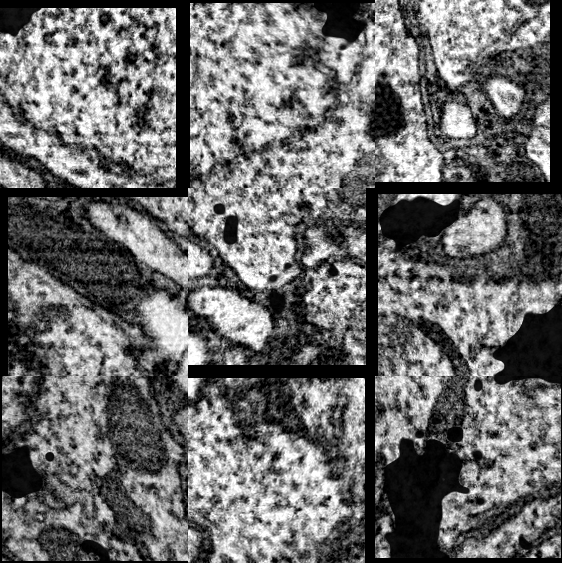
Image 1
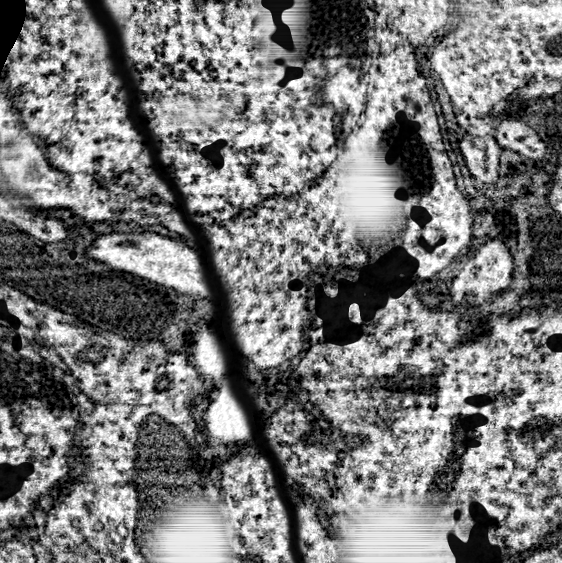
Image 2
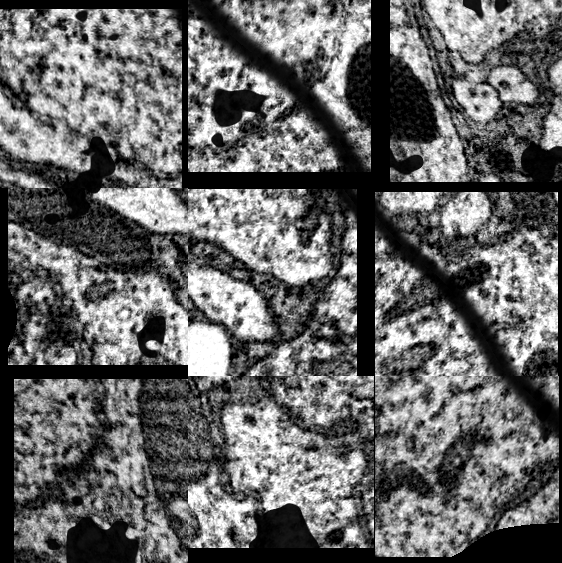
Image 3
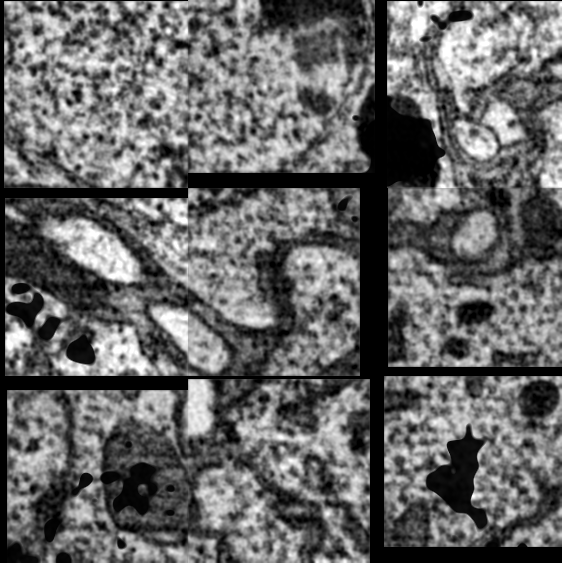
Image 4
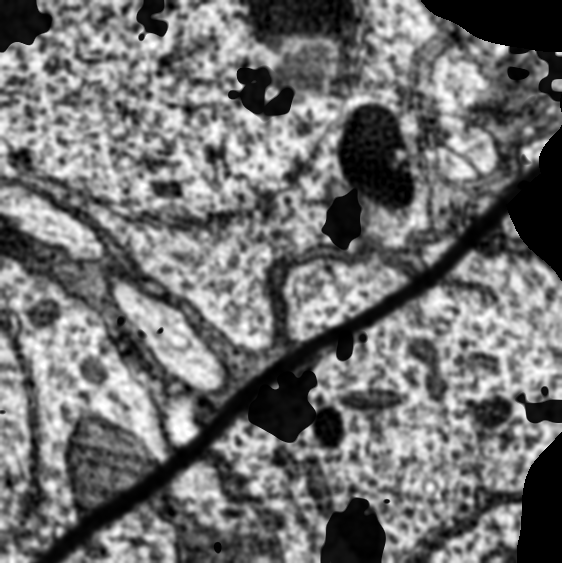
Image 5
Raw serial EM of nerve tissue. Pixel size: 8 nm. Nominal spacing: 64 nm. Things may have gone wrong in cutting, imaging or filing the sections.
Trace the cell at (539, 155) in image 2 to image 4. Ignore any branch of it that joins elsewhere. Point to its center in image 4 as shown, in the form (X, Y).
(501, 116)

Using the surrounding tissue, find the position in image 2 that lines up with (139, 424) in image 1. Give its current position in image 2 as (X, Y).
(171, 469)

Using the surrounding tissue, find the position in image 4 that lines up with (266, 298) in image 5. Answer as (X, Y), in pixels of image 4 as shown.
(258, 277)

